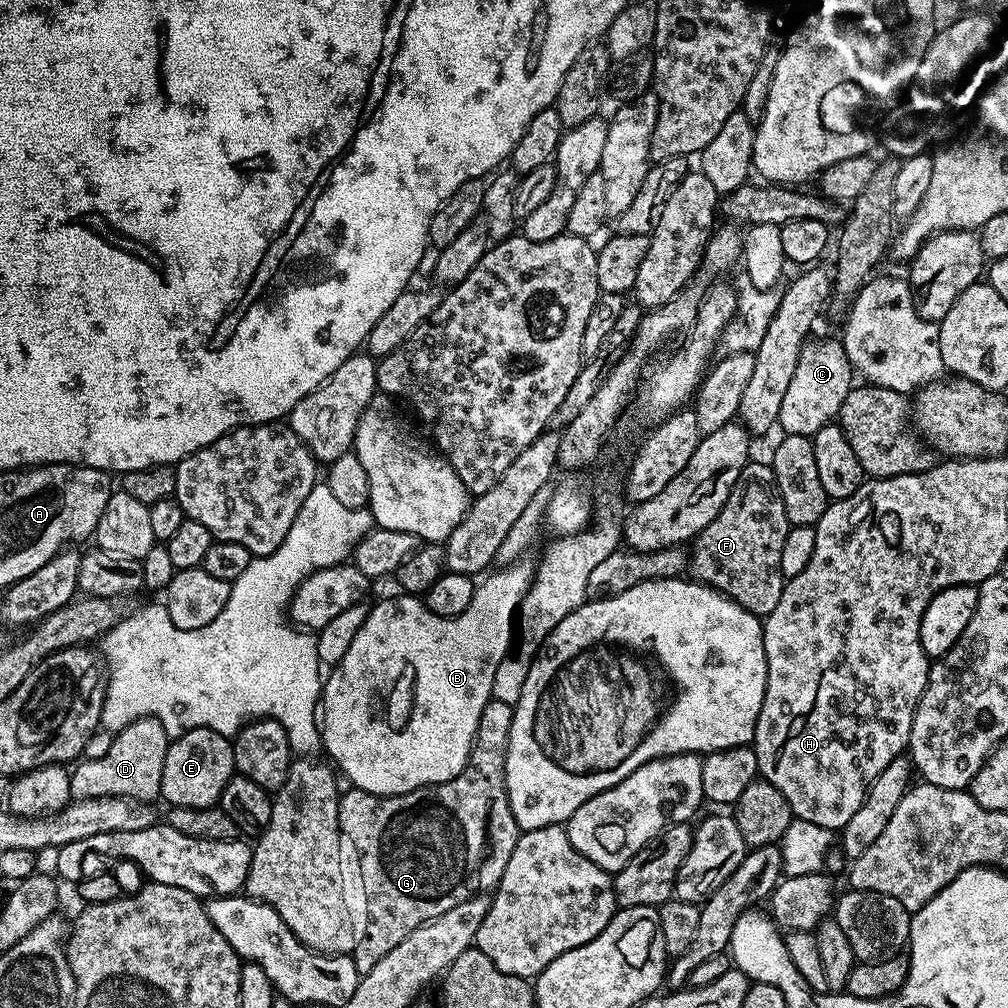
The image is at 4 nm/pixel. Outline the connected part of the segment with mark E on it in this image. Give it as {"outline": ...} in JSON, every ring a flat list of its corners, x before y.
{"outline":[[195,728,183,732,169,743,166,762,162,762,160,794,165,805,177,808,214,808,219,805,226,782,236,772,232,740,209,728]]}

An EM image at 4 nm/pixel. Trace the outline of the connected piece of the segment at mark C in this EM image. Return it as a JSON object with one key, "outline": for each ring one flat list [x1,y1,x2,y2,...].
{"outline":[[824,340,820,346,805,343,799,352,798,365,782,398,777,425,789,436,811,437,822,426,831,423,839,417,842,403,846,400,849,390,854,387,852,364,846,358,843,341]]}

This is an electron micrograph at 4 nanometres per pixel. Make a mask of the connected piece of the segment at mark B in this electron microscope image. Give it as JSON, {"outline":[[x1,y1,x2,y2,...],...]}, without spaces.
{"outline":[[521,558,505,563,500,566,497,572,491,572,489,571,483,577,484,581,479,581,476,584,474,598,470,598,470,606,466,606,466,610,462,610,462,614,458,614,454,618,442,618,438,614,434,614,426,607,423,599,407,594,395,594,396,596,390,597,389,600,380,600,376,605,373,603,369,607,366,622,362,622,362,630,358,630,358,634,354,634,354,642,350,642,350,650,346,650,342,662,335,664,329,671,332,673,329,676,327,673,326,679,323,681,322,711,318,716,323,751,325,753,328,751,327,759,341,773,344,771,348,775,347,783,349,785,373,792,376,796,397,796,403,792,446,782,458,775,466,766,478,730,478,722,482,718,482,710,486,706,486,702,492,699,494,670,498,670,498,662,502,662,502,658,512,646,516,614,520,611,522,598,528,593,529,586,532,585,534,564,533,561,528,561,528,558]]}

